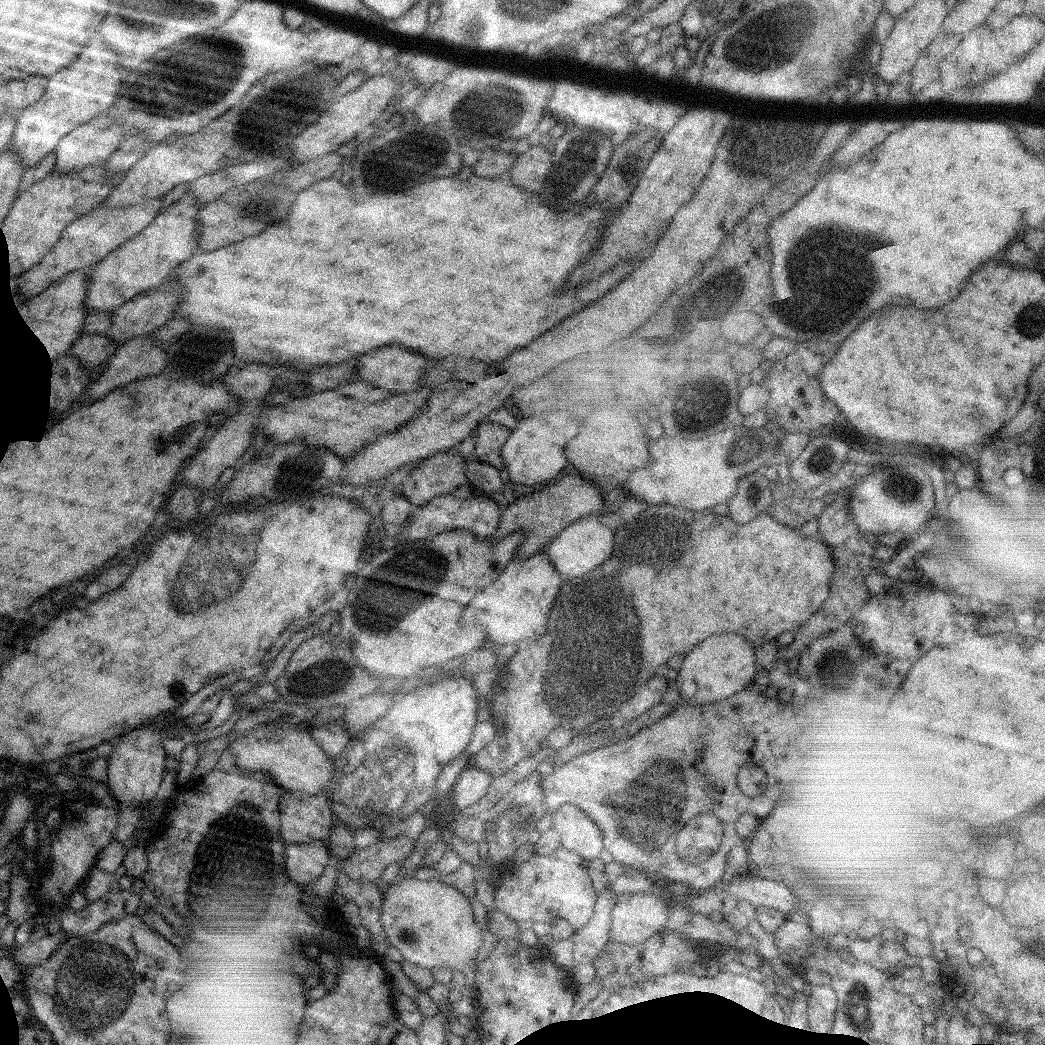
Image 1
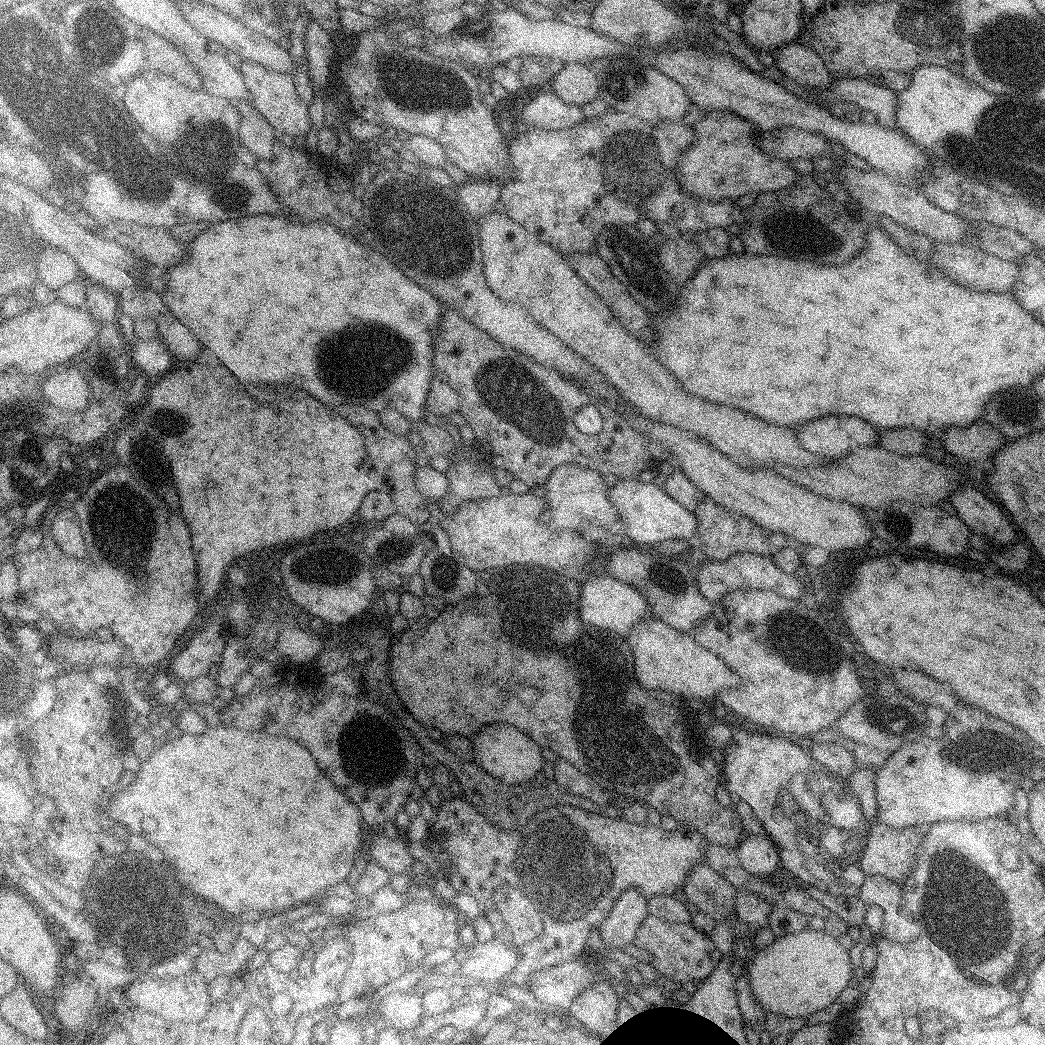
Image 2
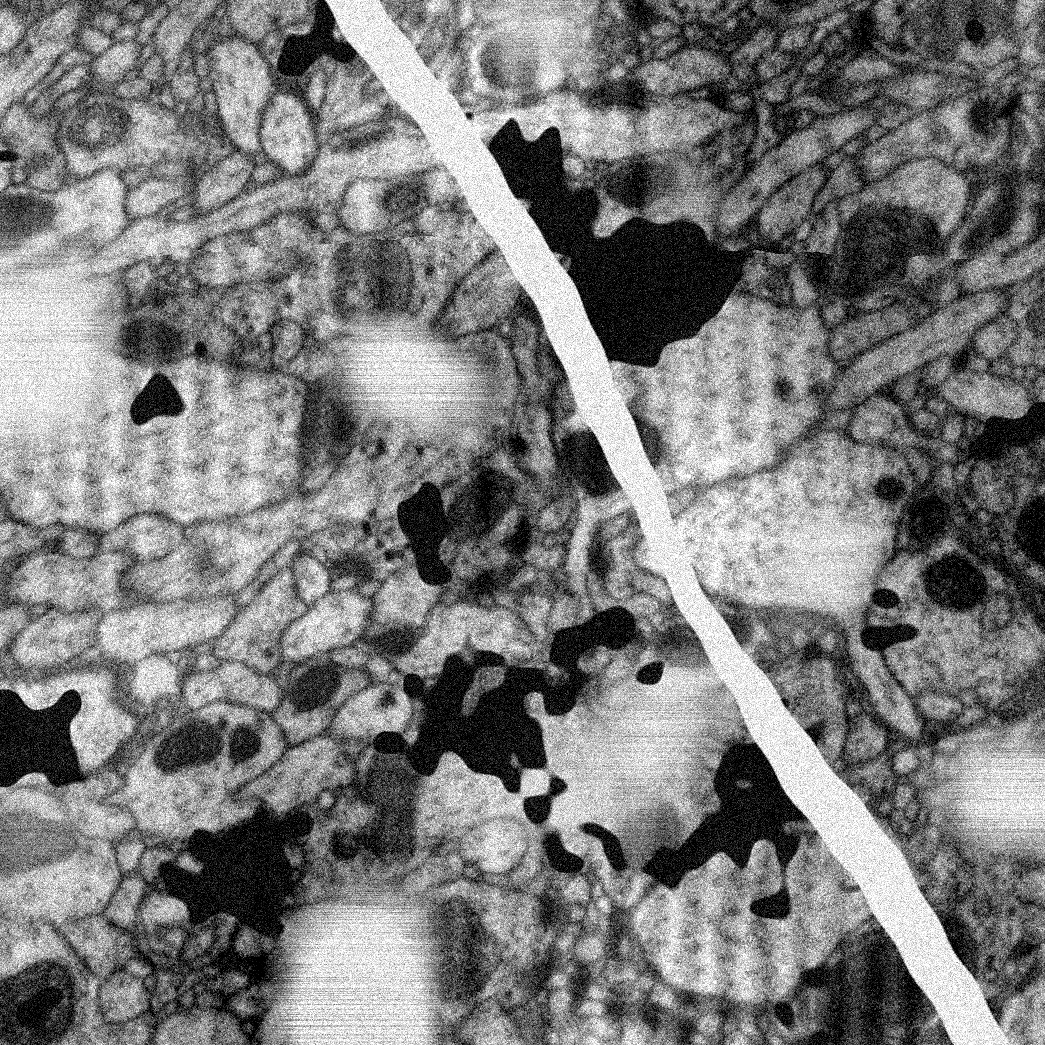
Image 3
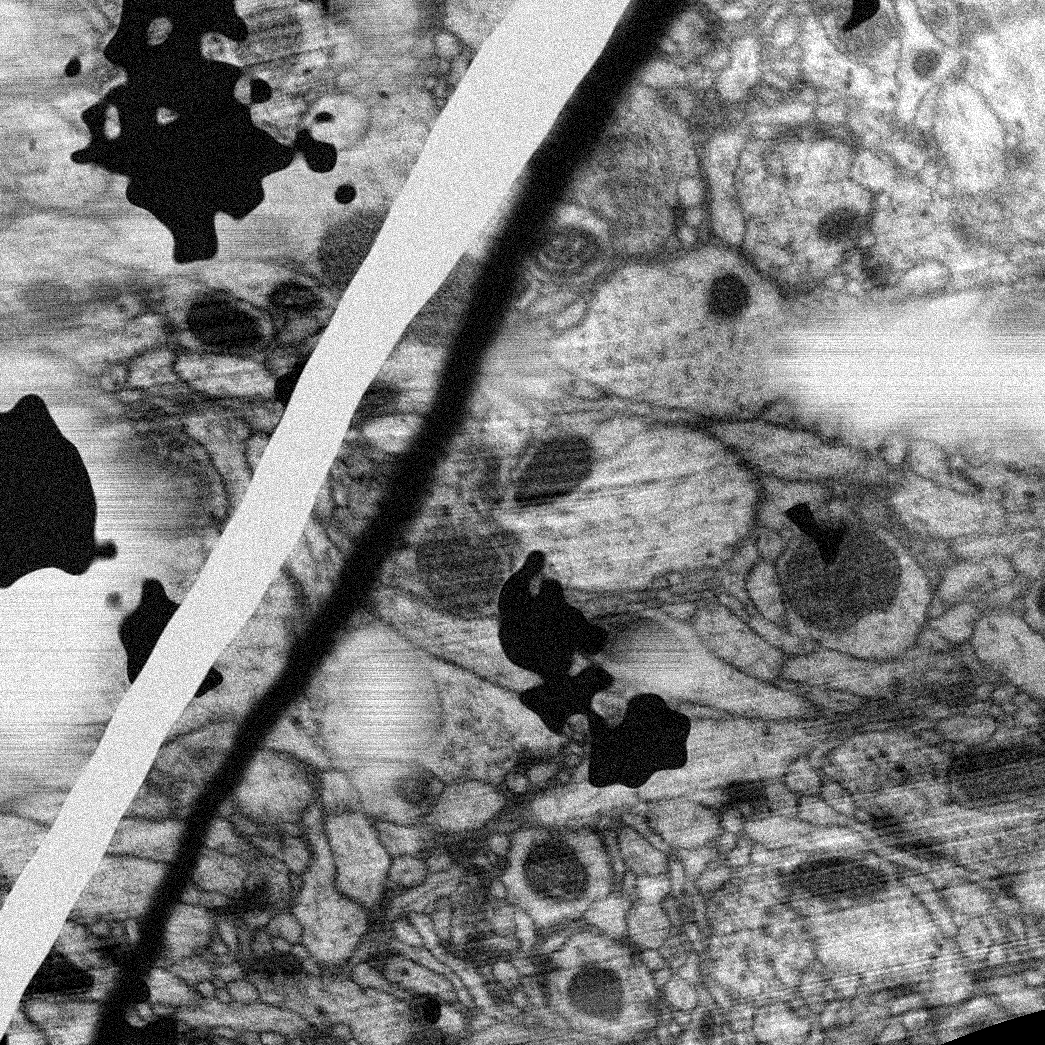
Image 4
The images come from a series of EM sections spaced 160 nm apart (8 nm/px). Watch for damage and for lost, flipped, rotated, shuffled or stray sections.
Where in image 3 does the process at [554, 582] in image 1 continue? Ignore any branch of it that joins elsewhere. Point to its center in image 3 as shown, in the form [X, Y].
[298, 777]

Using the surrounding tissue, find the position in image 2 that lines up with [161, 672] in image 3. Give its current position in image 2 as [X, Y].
[844, 579]

